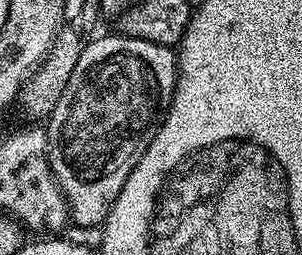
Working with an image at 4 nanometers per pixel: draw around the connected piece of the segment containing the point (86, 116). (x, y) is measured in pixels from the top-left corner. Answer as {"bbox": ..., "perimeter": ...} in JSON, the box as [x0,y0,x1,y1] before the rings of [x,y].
{"bbox":[45,33,178,227],"perimeter":[[[113,33],[106,35],[103,39],[99,37],[91,38],[86,44],[84,53],[80,53],[80,61],[76,61],[76,69],[72,69],[72,77],[68,77],[68,85],[64,85],[64,93],[60,93],[60,101],[52,109],[52,113],[45,120],[46,140],[48,141],[48,161],[54,174],[54,179],[58,182],[58,188],[66,198],[66,206],[70,208],[70,219],[76,226],[96,226],[101,227],[105,223],[116,197],[120,197],[120,189],[124,189],[124,181],[136,169],[140,157],[148,149],[148,145],[156,137],[158,126],[162,124],[162,118],[166,116],[166,110],[170,108],[170,103],[174,100],[174,90],[178,80],[178,61],[175,52],[164,45],[156,45],[152,41],[134,39],[130,35]]]}

